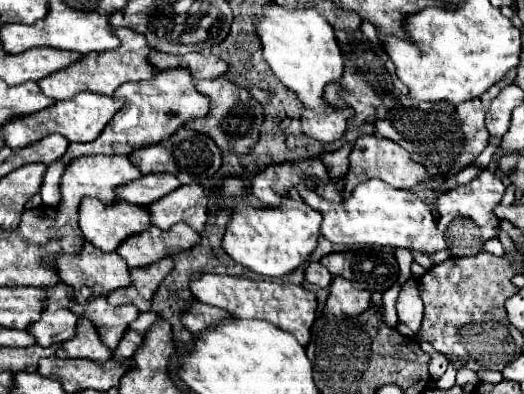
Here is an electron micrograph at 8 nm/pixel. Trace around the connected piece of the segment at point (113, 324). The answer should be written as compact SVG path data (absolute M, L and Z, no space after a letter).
M95 296L93 298L93 306L95 306L95 310L89 314L89 320L95 322L103 342L111 350L115 350L117 344L121 342L123 334L127 332L129 324L133 320L137 320L139 310L135 310L135 306L131 306L131 304L113 308L111 304L107 304L105 296Z

